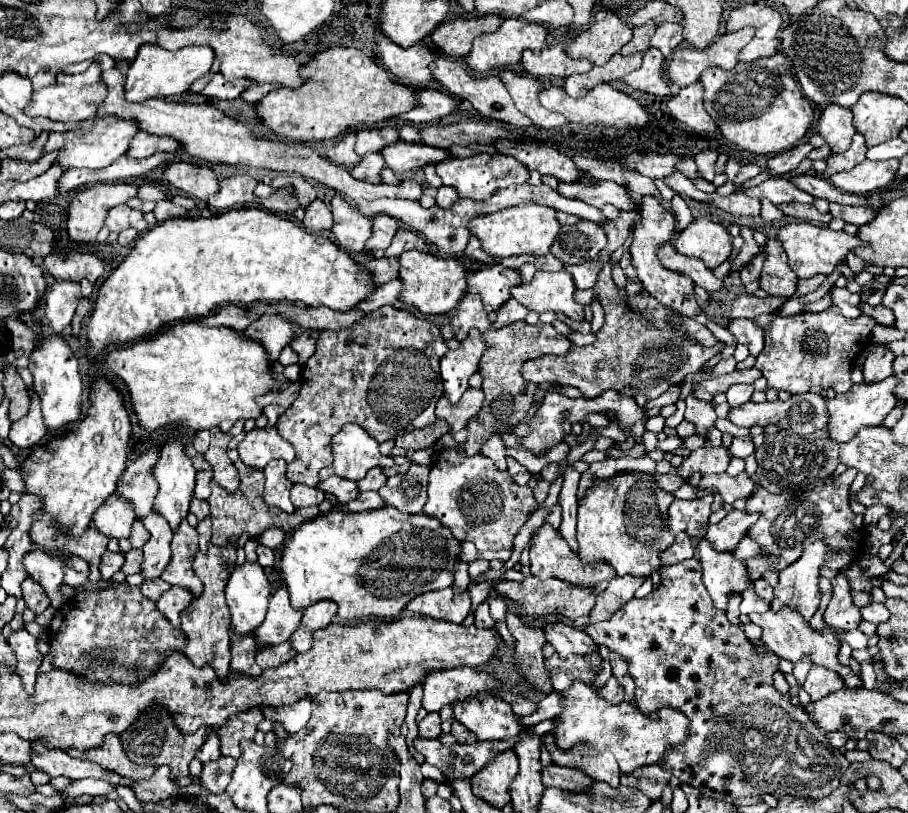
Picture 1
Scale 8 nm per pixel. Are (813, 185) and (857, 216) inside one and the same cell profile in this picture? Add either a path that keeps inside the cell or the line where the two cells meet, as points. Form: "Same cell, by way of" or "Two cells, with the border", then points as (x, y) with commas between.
Two cells, with the border (830, 203), (838, 203), (841, 205), (850, 205), (857, 207), (872, 207)

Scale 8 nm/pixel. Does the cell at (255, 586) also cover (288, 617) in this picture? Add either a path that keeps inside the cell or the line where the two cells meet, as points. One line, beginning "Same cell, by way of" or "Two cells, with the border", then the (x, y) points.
Two cells, with the border (253, 634), (258, 629), (258, 626), (261, 626), (262, 622), (265, 620), (271, 595)

